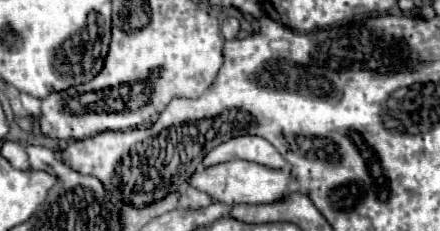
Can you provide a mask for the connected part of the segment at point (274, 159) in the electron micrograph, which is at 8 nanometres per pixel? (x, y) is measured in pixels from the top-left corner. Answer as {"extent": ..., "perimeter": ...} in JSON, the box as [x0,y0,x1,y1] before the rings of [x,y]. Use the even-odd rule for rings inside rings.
{"extent":[203,135,285,169],"perimeter":[[[243,135],[243,137],[233,137],[221,145],[217,145],[215,149],[211,149],[205,159],[203,165],[217,165],[217,163],[225,163],[225,161],[233,161],[233,159],[245,159],[245,161],[253,161],[259,165],[265,165],[269,169],[285,169],[285,159],[279,155],[279,151],[265,141],[263,137],[255,137],[255,135]]]}

